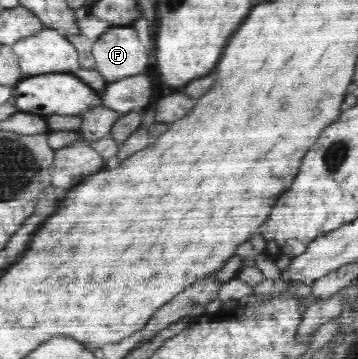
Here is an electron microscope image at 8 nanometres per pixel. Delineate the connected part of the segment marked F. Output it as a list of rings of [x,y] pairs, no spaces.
[[[111,26],[101,37],[94,43],[92,54],[96,61],[95,69],[108,81],[114,82],[125,77],[143,74],[149,65],[147,56],[150,48],[145,47],[139,40],[139,35],[130,26]]]

